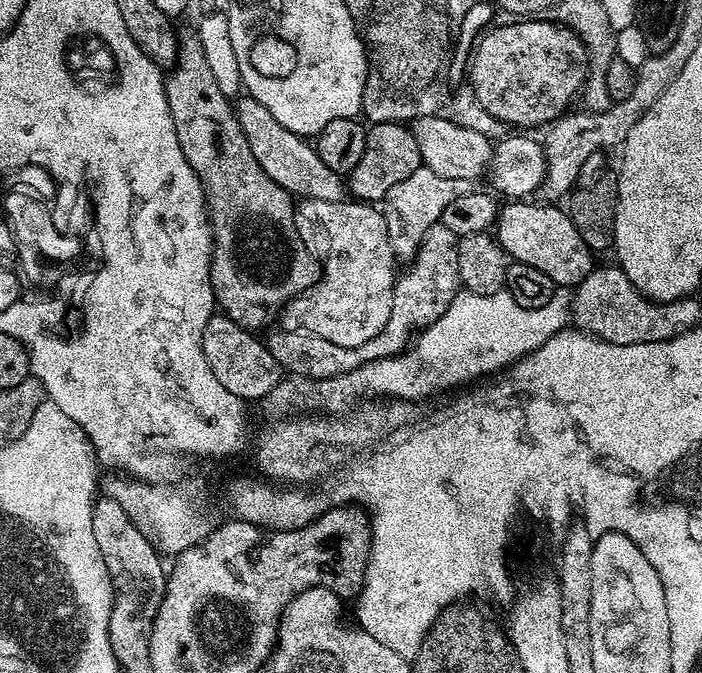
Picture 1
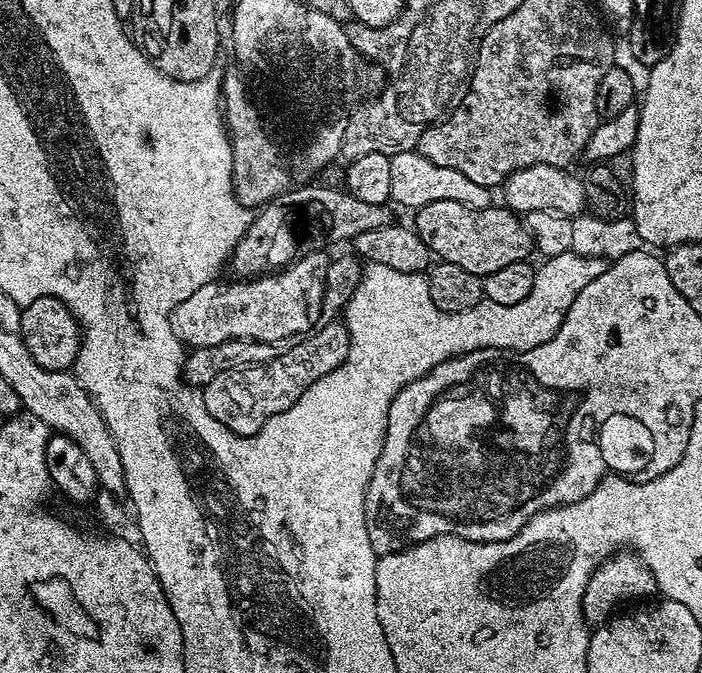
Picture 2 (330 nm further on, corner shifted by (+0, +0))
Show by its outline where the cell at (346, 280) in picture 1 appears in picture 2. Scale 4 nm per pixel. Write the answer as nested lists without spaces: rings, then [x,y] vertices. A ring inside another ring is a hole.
[[[323,251],[309,252],[307,256],[288,265],[287,268],[273,270],[255,278],[236,278],[233,284],[213,282],[194,290],[186,302],[182,302],[173,313],[173,323],[177,335],[189,349],[218,346],[227,340],[263,340],[265,342],[285,342],[291,336],[303,337],[311,333],[321,323],[324,312],[324,291],[326,290],[326,270],[330,263]]]

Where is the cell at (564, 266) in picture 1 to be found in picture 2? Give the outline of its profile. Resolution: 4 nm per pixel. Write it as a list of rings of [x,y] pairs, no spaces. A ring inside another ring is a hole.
[[[430,202],[415,209],[414,227],[422,242],[426,242],[433,257],[439,258],[445,264],[462,266],[462,270],[470,270],[470,274],[483,278],[494,274],[494,270],[502,270],[502,266],[510,266],[510,262],[528,260],[534,252],[532,235],[526,230],[523,219],[507,207],[496,207],[467,208],[466,205],[458,202]]]

